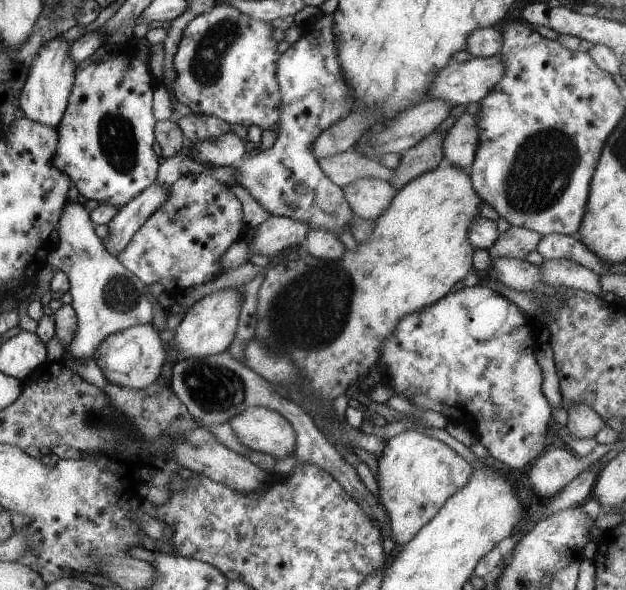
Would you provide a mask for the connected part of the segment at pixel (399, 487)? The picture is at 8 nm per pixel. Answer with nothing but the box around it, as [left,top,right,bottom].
[377,431,473,547]

